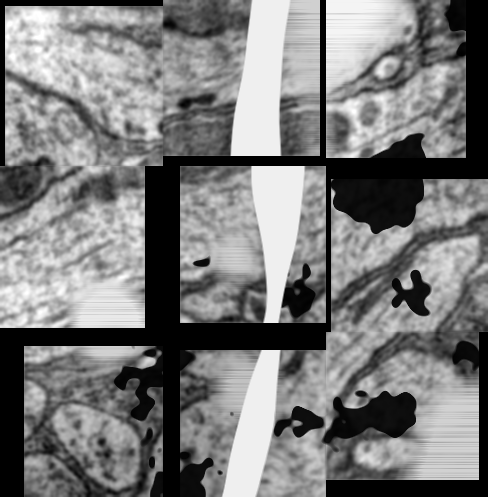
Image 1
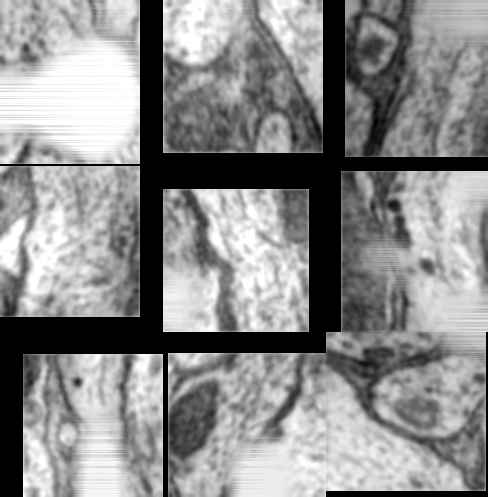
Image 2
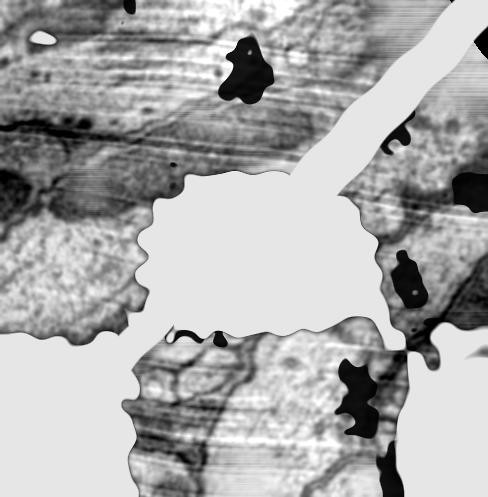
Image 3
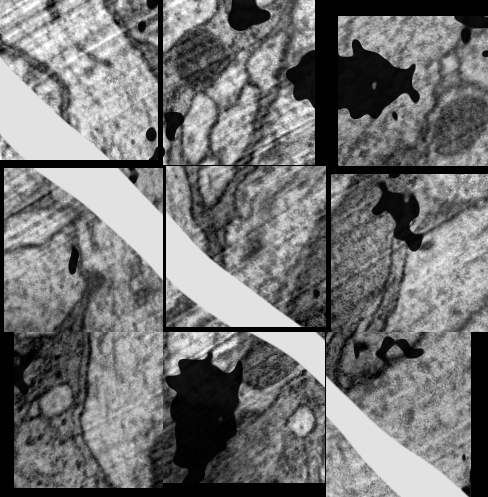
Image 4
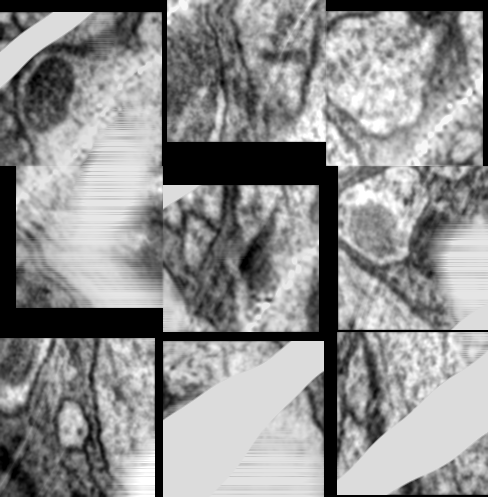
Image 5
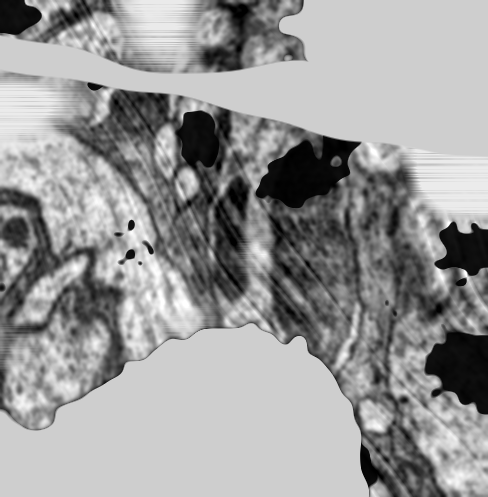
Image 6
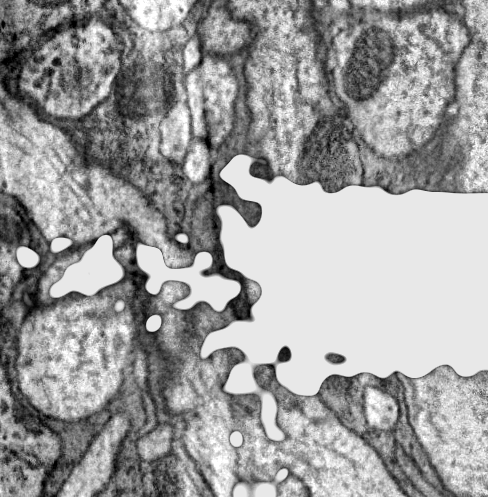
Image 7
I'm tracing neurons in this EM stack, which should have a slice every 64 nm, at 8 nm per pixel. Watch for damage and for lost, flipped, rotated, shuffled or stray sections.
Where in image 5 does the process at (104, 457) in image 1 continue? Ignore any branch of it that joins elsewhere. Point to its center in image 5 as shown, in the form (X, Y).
(374, 221)

